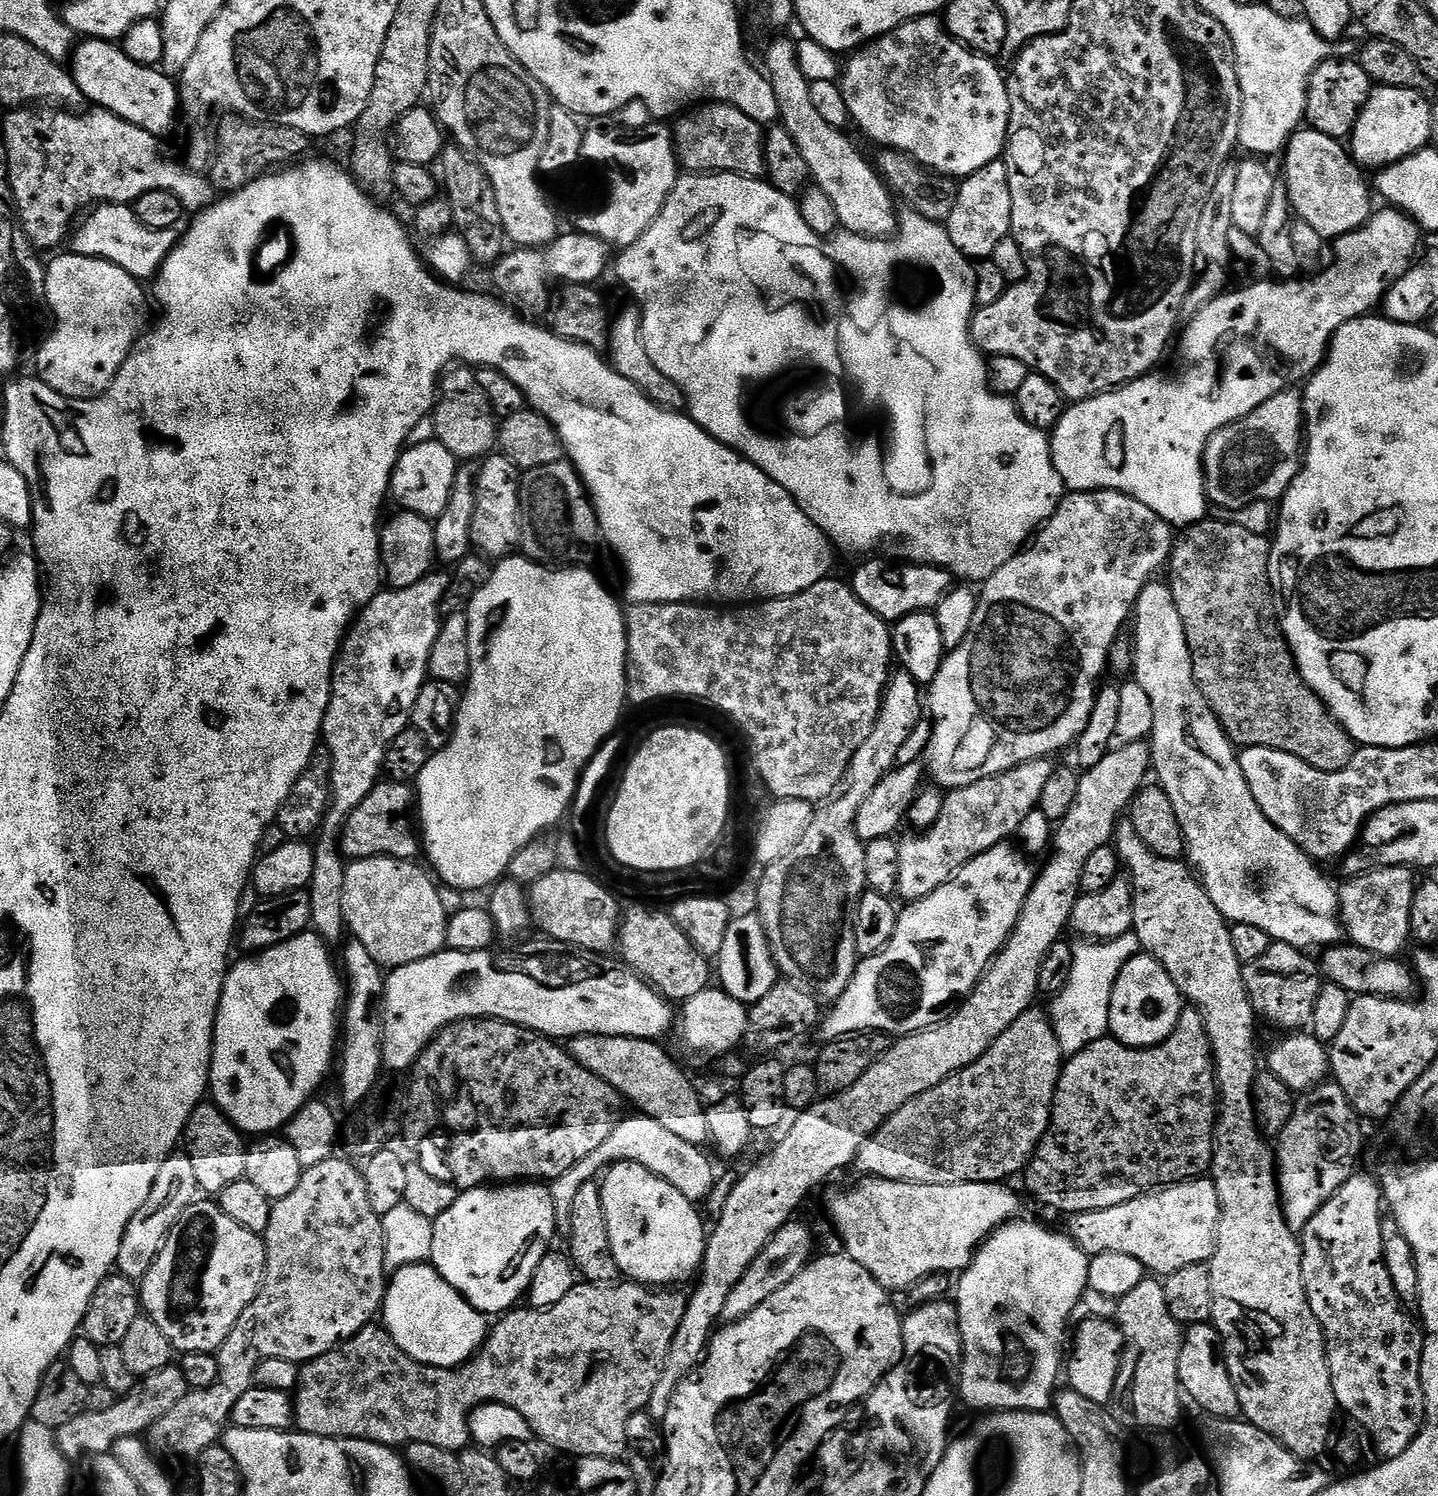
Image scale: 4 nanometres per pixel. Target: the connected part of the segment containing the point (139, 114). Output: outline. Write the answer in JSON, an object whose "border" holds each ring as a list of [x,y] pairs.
{"border":[[[81,39],[75,45],[70,57],[70,71],[78,90],[82,90],[85,101],[97,109],[113,112],[118,118],[154,134],[157,138],[164,135],[176,124],[176,104],[178,108],[178,84],[171,76],[165,76],[159,67],[147,68],[138,66],[138,62],[130,62],[126,58],[123,47],[107,40]]]}

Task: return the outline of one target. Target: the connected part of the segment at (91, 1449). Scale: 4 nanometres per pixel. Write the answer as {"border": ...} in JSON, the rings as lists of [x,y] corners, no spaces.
{"border":[[[179,1363],[162,1366],[162,1370],[154,1370],[154,1374],[137,1379],[133,1389],[113,1399],[112,1404],[106,1406],[106,1410],[86,1410],[78,1414],[78,1418],[66,1422],[66,1426],[55,1429],[54,1439],[60,1455],[69,1461],[76,1460],[79,1456],[97,1458],[111,1453],[116,1444],[122,1442],[122,1438],[143,1437],[178,1402],[182,1402],[182,1398],[186,1398],[188,1391],[190,1389],[186,1375],[180,1369]]]}

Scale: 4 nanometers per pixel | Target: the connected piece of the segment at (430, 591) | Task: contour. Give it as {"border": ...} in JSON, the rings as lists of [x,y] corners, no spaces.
{"border":[[[433,570],[414,582],[414,586],[388,588],[377,592],[375,598],[360,609],[356,619],[352,621],[340,645],[340,651],[336,654],[336,664],[332,667],[332,693],[322,729],[322,744],[332,760],[332,798],[328,813],[324,815],[324,822],[314,840],[314,878],[310,878],[306,889],[310,894],[311,931],[329,946],[335,946],[336,943],[339,945],[346,936],[342,914],[346,860],[340,850],[340,830],[348,815],[364,801],[366,794],[370,794],[370,790],[374,790],[381,779],[386,750],[392,739],[409,727],[414,702],[429,679],[430,650],[434,650],[434,638],[438,638],[442,623],[442,605],[449,583],[447,575],[444,577],[439,570]]]}

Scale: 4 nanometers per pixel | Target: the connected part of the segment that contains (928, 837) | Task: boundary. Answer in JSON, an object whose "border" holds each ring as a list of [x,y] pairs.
{"border":[[[1048,758],[1031,760],[997,776],[982,778],[970,786],[955,789],[956,800],[945,799],[940,820],[934,822],[934,826],[923,833],[924,840],[901,839],[899,841],[900,849],[896,859],[896,891],[899,899],[911,902],[926,898],[926,894],[934,894],[938,886],[942,886],[950,877],[955,876],[956,871],[962,866],[978,858],[978,854],[1015,837],[1018,826],[1022,826],[1022,818],[1026,818],[1026,814],[1037,811],[1042,798],[1042,789],[1046,787],[1053,767],[1053,761]]]}

